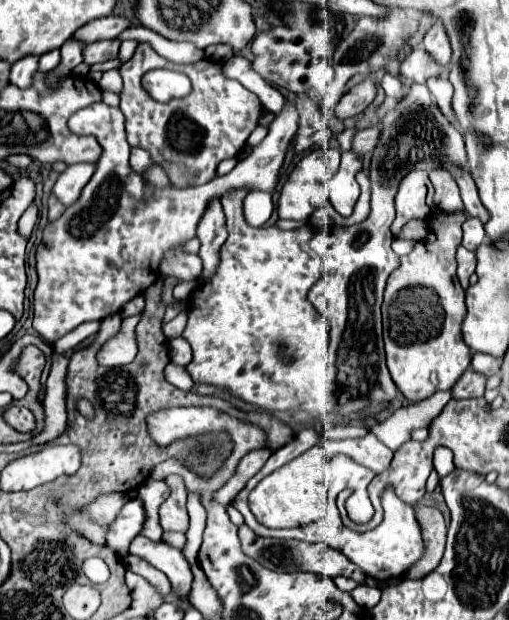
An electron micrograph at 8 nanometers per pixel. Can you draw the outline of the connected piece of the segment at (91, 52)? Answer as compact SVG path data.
M111 39L111 41L97 41L97 43L89 43L83 49L83 61L87 65L95 65L107 59L115 59L119 55L119 39Z

